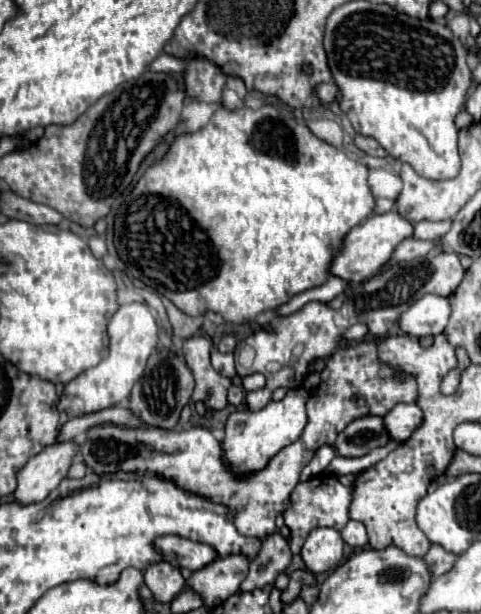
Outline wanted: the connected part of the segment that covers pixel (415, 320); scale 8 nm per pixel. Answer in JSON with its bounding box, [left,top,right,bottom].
[399,294,449,338]

